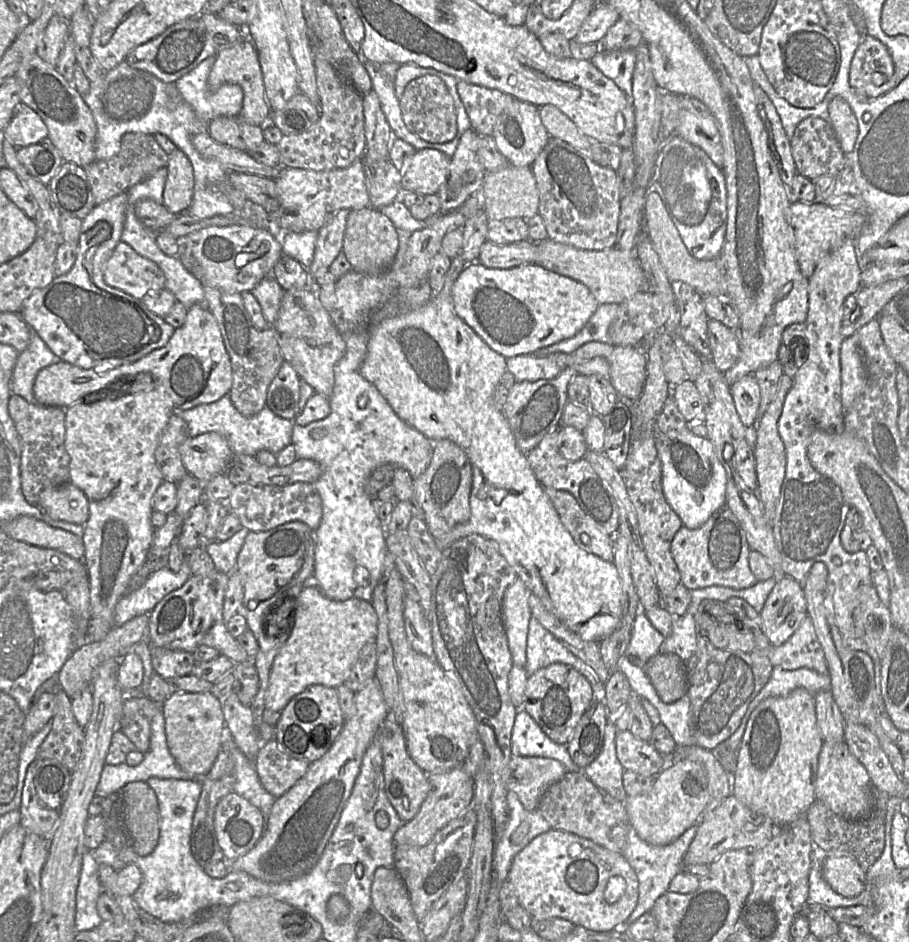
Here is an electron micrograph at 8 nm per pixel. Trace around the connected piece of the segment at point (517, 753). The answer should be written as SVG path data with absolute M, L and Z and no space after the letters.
M517 708L512 730L511 753L514 757L554 759L563 764L567 772L583 772L572 761L567 745L553 742L524 708Z

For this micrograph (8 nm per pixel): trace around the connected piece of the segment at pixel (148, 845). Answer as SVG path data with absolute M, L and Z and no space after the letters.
M134 781L118 792L124 805L124 821L131 837L133 851L141 856L156 847L160 833L160 817L155 792L146 781Z

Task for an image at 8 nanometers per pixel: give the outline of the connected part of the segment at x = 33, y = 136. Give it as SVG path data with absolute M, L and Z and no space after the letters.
M22 102L3 132L3 139L16 148L35 144L46 137L48 128L40 115Z

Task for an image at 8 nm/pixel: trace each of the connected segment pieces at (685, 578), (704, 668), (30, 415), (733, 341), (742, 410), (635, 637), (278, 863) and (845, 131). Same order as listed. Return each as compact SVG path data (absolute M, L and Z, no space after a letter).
M727 506L713 513L697 529L681 526L671 543L671 554L679 570L681 584L690 591L709 586L738 590L755 585L758 580L749 566L751 550L745 530Z
M732 611L726 612L728 612L728 615L726 616L731 616L742 629L748 629L753 633L756 643L755 649L752 652L746 653L740 650L717 648L710 642L706 635L701 634L701 627L697 623L695 628L697 639L696 651L687 661L684 662L688 679L687 696L689 697L691 705L689 719L690 733L694 741L694 745L709 751L714 750L720 743L727 740L738 729L750 703L767 684L774 668L767 656L771 643L762 632L762 629L746 628L741 618L733 614Z
M12 394L8 404L8 411L14 422L21 444L20 476L21 489L24 498L32 505L37 505L39 494L47 488L53 488L70 482L69 456L65 450L65 408L42 406L30 403L24 398Z
M709 319L707 325L712 360L716 368L725 373L738 360L740 346L733 330L721 322Z
M748 374L730 386L736 411L745 427L756 426L759 419L760 388L753 374Z
M639 612L634 620L631 636L624 656L633 663L643 666L659 653L665 637L655 629L643 612Z
M374 678L363 689L355 692L354 712L345 720L339 736L330 749L320 759L310 763L306 773L294 786L276 798L262 836L250 851L235 860L230 870L244 871L256 879L274 884L295 880L310 872L319 861L339 821L360 772L363 756L371 742L378 738L380 727L388 715L389 708L380 684Z
M834 97L828 106L829 122L843 152L848 155L858 136L858 122L849 104L841 97Z

